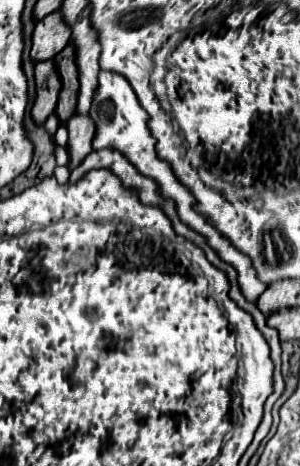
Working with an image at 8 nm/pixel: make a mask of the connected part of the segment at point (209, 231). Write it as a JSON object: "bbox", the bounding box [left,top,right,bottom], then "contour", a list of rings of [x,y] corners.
{"bbox":[89,72,265,302],"contour":[[[99,72],[99,86],[95,88],[93,92],[93,104],[91,104],[91,110],[89,110],[89,118],[93,120],[95,124],[95,138],[93,138],[93,150],[101,150],[101,148],[113,148],[113,150],[119,150],[143,176],[151,178],[157,182],[157,190],[161,196],[165,198],[171,198],[175,202],[175,208],[177,208],[177,214],[179,218],[189,226],[193,228],[197,234],[205,236],[207,238],[207,244],[217,252],[217,256],[231,264],[235,270],[237,270],[237,280],[239,280],[239,286],[241,286],[241,292],[243,296],[249,300],[249,302],[257,302],[259,296],[265,292],[265,284],[261,280],[257,280],[255,272],[253,272],[253,266],[251,266],[251,260],[237,252],[211,224],[205,222],[205,218],[193,210],[193,204],[195,204],[195,198],[191,196],[191,192],[179,184],[179,180],[175,178],[175,174],[171,172],[171,166],[165,164],[163,160],[157,158],[155,154],[155,140],[153,136],[149,134],[149,128],[147,128],[147,112],[139,106],[139,100],[133,92],[133,88],[129,86],[129,82],[123,78],[123,76],[117,76],[113,72]]]}

